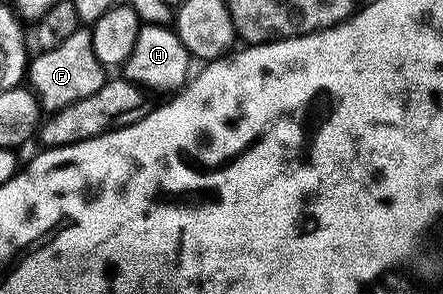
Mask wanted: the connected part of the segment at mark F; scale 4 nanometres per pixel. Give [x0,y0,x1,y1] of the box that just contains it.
[28,27,108,110]

